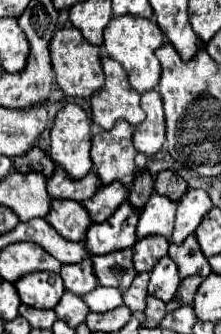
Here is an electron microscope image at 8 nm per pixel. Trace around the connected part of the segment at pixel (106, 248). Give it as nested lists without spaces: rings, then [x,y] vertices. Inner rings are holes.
[[[123,202],[111,220],[101,224],[91,224],[87,230],[87,250],[91,254],[109,254],[115,250],[131,248],[137,242],[137,218],[139,212],[131,208],[131,204]]]

